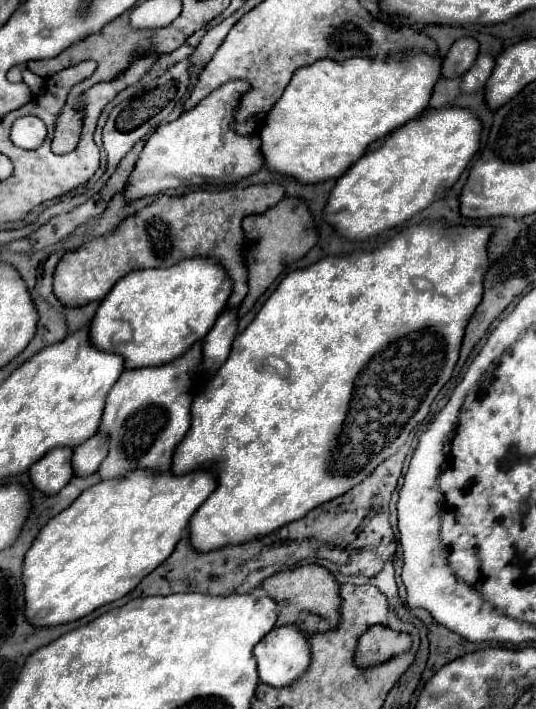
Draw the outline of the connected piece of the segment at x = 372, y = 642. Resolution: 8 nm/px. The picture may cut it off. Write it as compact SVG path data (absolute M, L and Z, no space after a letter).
M372 627L364 637L360 639L362 647L368 647L366 651L356 651L356 665L358 667L372 667L378 663L384 663L390 655L398 655L406 651L412 643L408 633L394 631L390 627Z

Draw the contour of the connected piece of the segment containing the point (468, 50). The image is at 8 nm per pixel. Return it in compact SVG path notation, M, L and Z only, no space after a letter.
M462 37L458 39L450 51L444 57L444 65L442 65L442 77L456 77L456 75L464 75L472 63L478 57L478 49L480 43L474 37Z

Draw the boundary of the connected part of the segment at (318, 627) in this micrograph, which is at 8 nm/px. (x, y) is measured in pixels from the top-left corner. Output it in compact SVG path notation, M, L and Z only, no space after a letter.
M302 565L292 571L280 571L268 577L258 589L268 593L274 601L280 601L280 615L276 625L296 625L302 631L318 633L328 631L336 627L338 623L338 607L340 607L340 595L338 595L338 583L334 575L320 567L320 565Z

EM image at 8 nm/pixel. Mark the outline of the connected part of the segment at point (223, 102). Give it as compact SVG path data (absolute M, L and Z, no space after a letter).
M228 81L176 121L160 125L146 141L146 147L138 157L138 163L128 179L128 187L124 189L126 199L154 195L162 189L180 185L226 185L256 173L264 165L260 137L240 135L234 129L240 97L248 91L250 85L246 81Z

